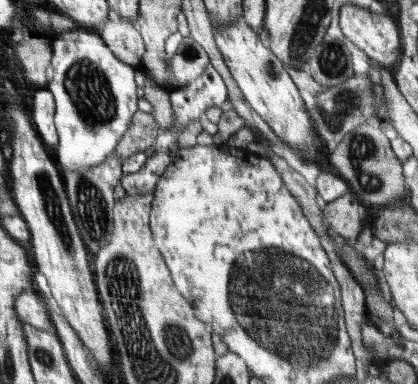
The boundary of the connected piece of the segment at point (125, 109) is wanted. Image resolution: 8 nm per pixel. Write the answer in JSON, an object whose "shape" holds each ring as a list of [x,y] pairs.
{"shape":[[[82,26],[63,34],[51,36],[52,62],[48,83],[45,88],[55,101],[54,123],[59,142],[54,146],[55,156],[62,171],[83,170],[101,164],[118,145],[121,137],[129,130],[137,112],[137,84],[133,66],[125,64],[105,45],[105,40]]]}

